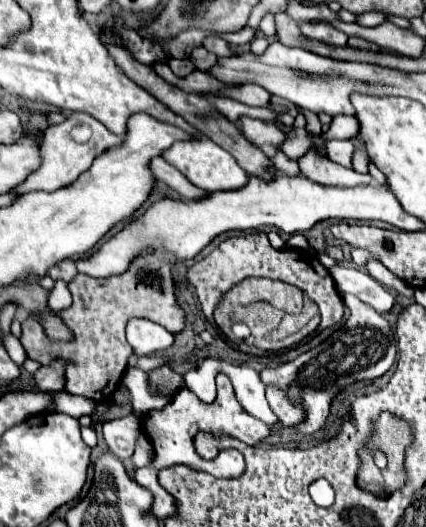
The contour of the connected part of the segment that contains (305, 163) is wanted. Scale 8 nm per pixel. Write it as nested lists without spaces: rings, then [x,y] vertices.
[[[313,148],[299,158],[299,166],[305,178],[323,186],[367,186],[373,182],[371,174],[359,174],[343,168],[325,156],[319,156]]]

